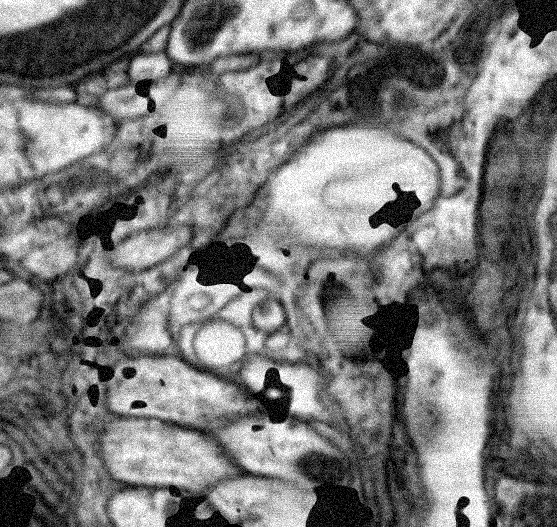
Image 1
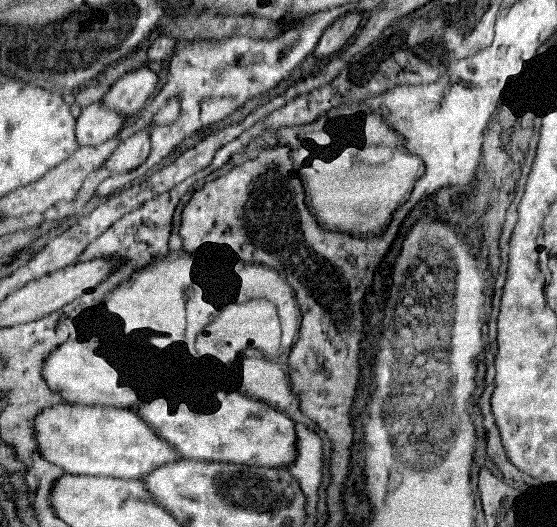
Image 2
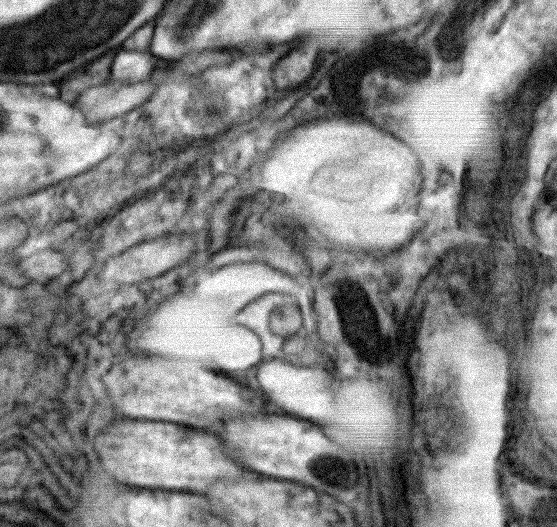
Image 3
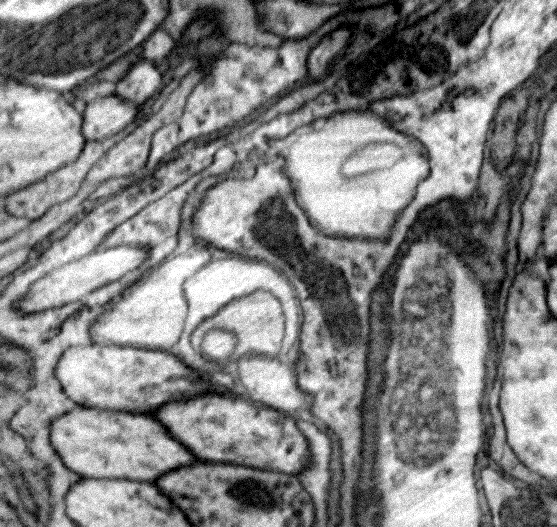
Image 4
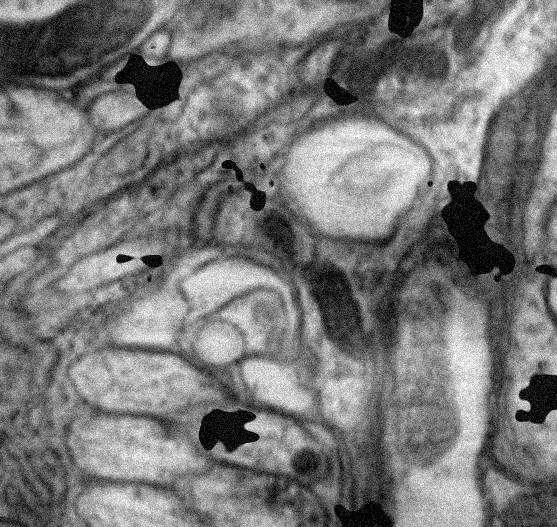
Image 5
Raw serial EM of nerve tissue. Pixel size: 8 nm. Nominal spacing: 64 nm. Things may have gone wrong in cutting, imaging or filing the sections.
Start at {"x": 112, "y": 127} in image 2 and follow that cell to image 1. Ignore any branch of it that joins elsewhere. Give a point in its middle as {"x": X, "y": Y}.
{"x": 135, "y": 100}

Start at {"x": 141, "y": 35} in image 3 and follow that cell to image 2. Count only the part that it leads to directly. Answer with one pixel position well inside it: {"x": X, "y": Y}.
{"x": 161, "y": 49}

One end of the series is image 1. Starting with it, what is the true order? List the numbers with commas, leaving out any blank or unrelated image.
1, 3, 5, 4, 2

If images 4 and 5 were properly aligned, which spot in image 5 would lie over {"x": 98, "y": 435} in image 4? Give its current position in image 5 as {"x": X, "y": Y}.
{"x": 98, "y": 435}

